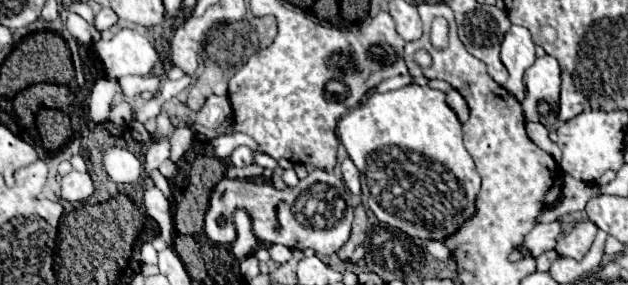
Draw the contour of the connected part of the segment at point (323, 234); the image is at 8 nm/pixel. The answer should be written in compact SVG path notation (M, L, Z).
M312 170L294 188L276 190L270 182L250 182L222 178L210 196L210 206L204 218L204 232L216 244L232 244L236 240L234 210L242 208L252 218L252 232L268 244L284 244L292 250L312 248L316 254L330 256L342 248L350 236L354 204L350 190L332 172Z

